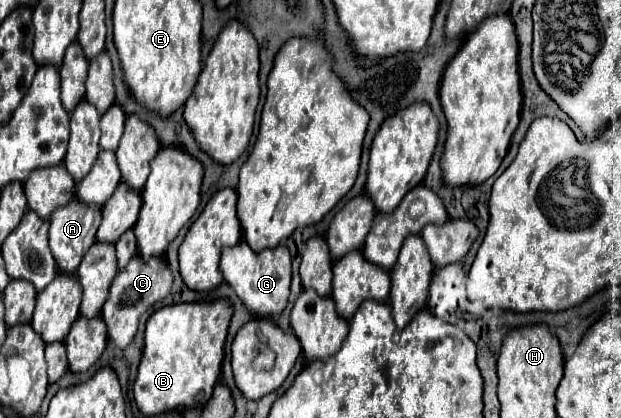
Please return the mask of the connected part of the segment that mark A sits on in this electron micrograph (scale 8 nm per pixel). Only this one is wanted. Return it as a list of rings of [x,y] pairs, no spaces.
[[[72,199],[68,205],[64,205],[62,209],[56,209],[52,213],[52,217],[50,217],[50,249],[58,263],[58,269],[62,273],[70,273],[70,275],[76,273],[80,261],[90,249],[90,245],[94,243],[98,225],[100,225],[100,207],[80,203],[78,199]]]

